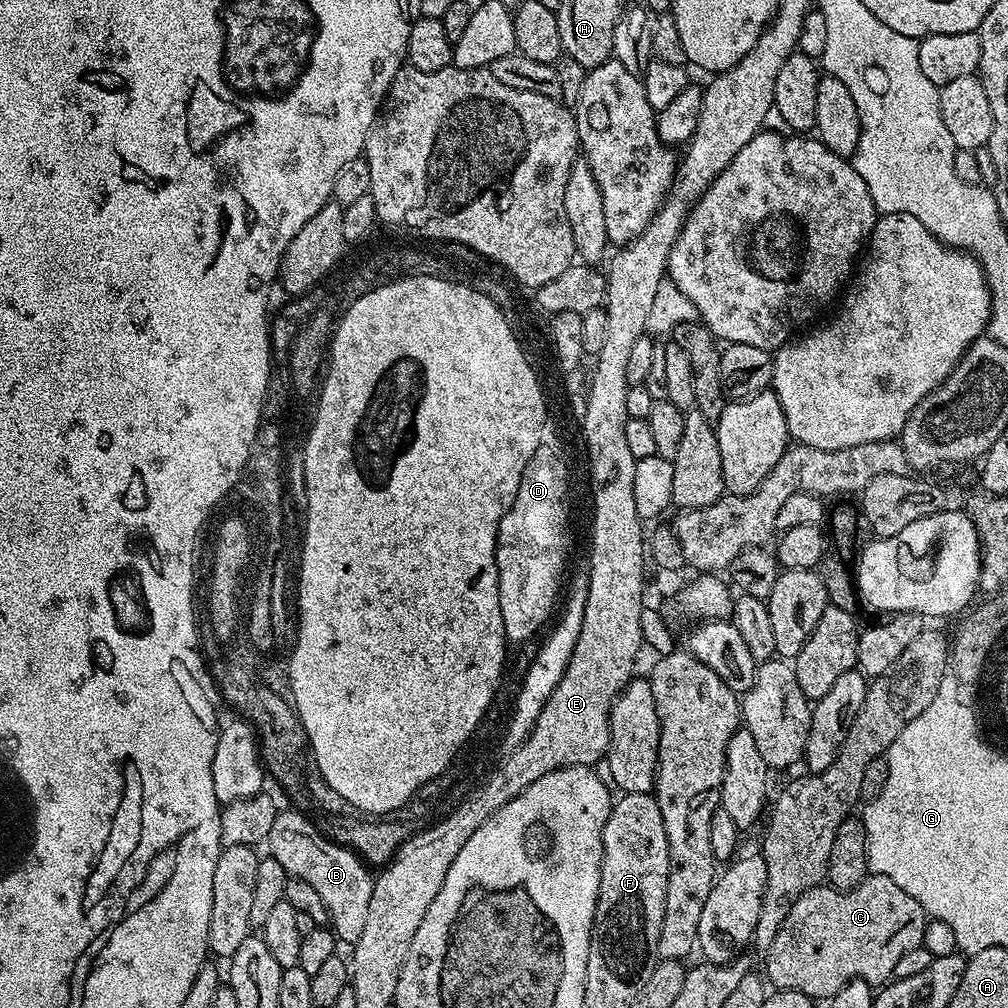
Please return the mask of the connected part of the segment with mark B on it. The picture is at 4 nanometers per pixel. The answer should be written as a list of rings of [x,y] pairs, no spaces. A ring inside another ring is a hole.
[[[299,810],[277,811],[274,818],[274,826],[270,826],[270,834],[266,841],[267,851],[281,864],[282,870],[288,872],[293,880],[310,882],[314,886],[315,892],[322,897],[322,902],[326,902],[328,919],[331,927],[338,933],[339,939],[348,943],[348,946],[355,946],[358,938],[362,938],[362,930],[366,927],[366,913],[370,911],[370,894],[372,893],[373,873],[369,865],[352,851],[349,847],[336,844],[328,839],[312,825],[312,822]]]

